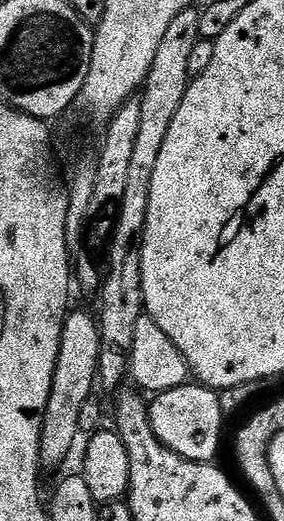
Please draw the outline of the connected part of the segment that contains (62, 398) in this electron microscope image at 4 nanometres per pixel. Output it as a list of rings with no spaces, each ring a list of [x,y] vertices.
[[[68,312],[67,322],[61,331],[61,347],[57,355],[57,367],[53,371],[53,387],[49,391],[49,403],[41,423],[39,463],[44,470],[59,469],[67,456],[75,449],[75,440],[81,437],[78,429],[81,407],[93,397],[99,376],[99,323],[87,313]]]

